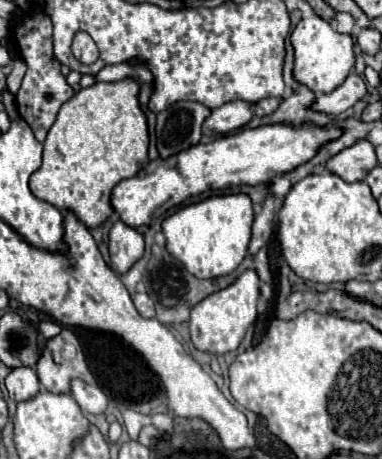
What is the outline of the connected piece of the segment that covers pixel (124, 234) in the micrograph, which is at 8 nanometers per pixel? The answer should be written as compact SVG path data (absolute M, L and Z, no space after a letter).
M117 220L109 232L109 254L111 254L111 268L117 274L125 274L145 250L143 236L135 230Z

